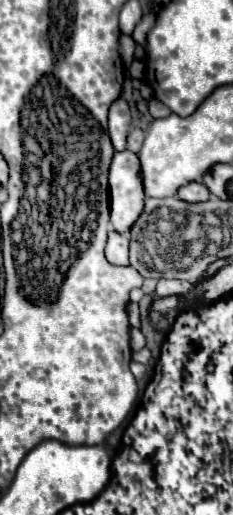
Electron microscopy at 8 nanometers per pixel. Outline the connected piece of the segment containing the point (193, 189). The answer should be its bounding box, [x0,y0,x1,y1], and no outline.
[178,183,210,203]

